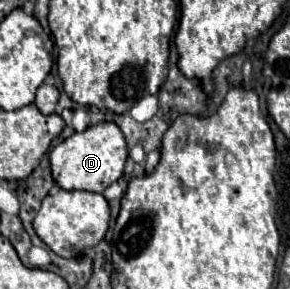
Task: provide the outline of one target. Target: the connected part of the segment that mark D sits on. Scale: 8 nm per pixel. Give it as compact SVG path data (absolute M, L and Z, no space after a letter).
M111 121L89 125L83 133L73 133L65 141L57 143L49 153L49 161L53 179L57 181L59 187L67 191L81 189L81 191L103 193L113 181L117 181L123 175L127 161L125 137L121 129Z

